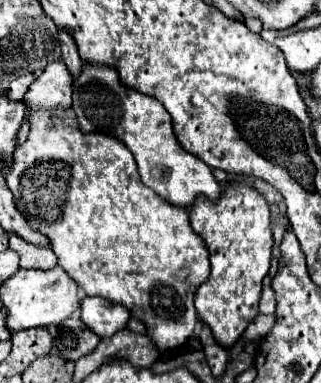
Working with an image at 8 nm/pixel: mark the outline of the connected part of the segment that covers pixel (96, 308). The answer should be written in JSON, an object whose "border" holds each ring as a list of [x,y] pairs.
{"border":[[[98,296],[82,298],[82,322],[94,330],[100,338],[108,338],[118,330],[126,328],[130,320],[130,310],[122,304],[102,300]]]}

